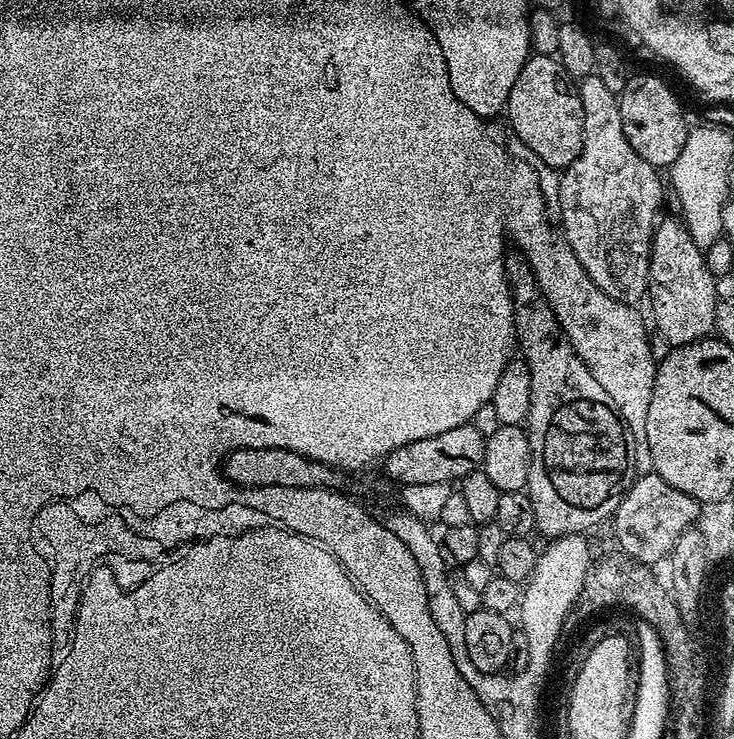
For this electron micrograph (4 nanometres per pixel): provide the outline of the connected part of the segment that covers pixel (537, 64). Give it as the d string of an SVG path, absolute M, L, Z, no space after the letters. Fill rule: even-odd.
M529 55L528 61L522 66L514 90L510 90L510 98L506 105L506 117L512 123L511 135L521 140L529 153L537 156L548 168L563 170L568 168L578 154L582 154L582 134L584 133L584 111L582 98L577 85L568 71L560 65L556 56Z

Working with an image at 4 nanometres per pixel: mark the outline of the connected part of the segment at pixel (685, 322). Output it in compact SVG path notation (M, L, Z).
M661 219L656 226L656 233L652 235L652 253L648 261L648 294L647 303L652 303L652 320L656 323L655 331L660 333L662 338L671 346L694 343L696 340L703 340L704 337L713 335L714 306L718 299L716 292L716 280L708 269L708 260L705 249L699 248L690 238L688 228L683 219L676 220Z

